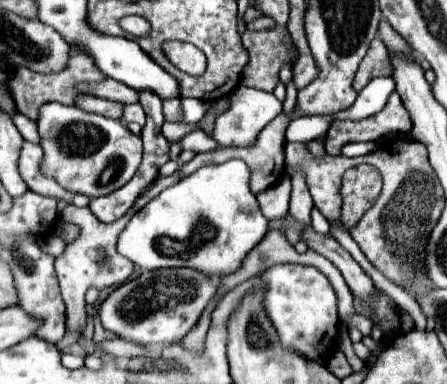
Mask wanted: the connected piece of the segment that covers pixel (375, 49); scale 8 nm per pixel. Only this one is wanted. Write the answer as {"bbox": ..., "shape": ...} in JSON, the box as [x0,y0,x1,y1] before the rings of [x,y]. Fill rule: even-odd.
{"bbox":[353,38,393,93],"shape":[[[375,38],[369,46],[369,50],[363,58],[363,62],[359,64],[359,70],[353,81],[353,88],[358,93],[363,90],[365,84],[369,84],[373,78],[377,76],[391,76],[393,74],[393,64],[389,60],[389,52],[385,48],[385,44]]]}

